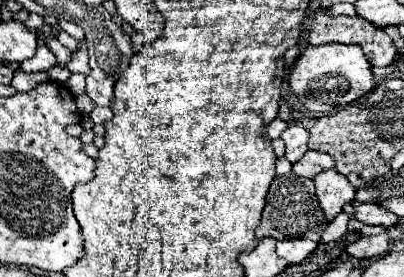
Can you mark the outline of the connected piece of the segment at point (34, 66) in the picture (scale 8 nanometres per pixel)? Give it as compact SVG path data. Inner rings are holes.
M40 43L36 49L36 55L32 59L24 61L20 67L24 73L34 73L34 71L48 71L50 67L56 67L56 65L58 65L58 61L56 61L54 53L44 43Z

